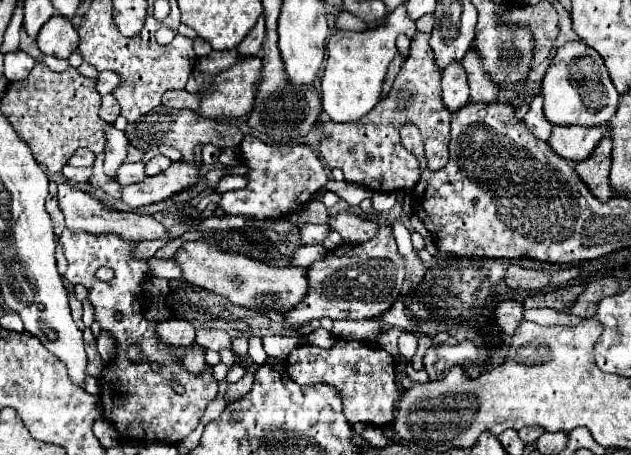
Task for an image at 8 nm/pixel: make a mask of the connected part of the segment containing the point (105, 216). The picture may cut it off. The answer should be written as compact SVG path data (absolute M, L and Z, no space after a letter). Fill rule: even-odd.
M65 182L57 186L57 202L59 202L59 210L63 212L66 227L74 231L83 230L91 232L91 234L115 232L129 242L157 240L167 234L167 228L157 218L147 216L147 214L135 214L135 212L109 212L109 210L101 208L101 204L95 196L91 196L71 184L65 184Z

